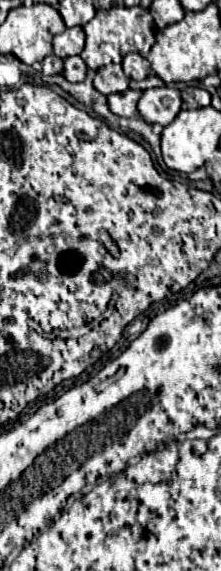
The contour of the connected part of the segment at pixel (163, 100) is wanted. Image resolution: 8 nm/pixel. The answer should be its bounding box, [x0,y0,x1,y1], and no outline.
[138,87,180,125]

